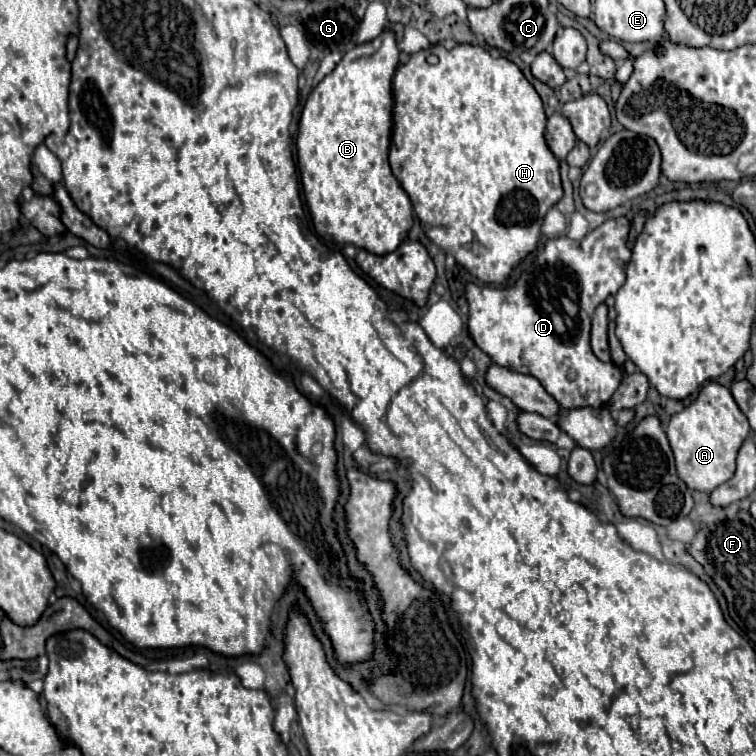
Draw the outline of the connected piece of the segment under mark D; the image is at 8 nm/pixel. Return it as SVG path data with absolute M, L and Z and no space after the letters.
M618 217L618 219L608 219L604 221L600 227L596 227L594 231L590 231L584 239L580 241L572 241L568 237L556 237L556 239L548 239L544 243L544 249L540 253L536 253L534 257L534 273L530 269L524 269L524 273L520 273L520 277L510 285L510 287L482 287L482 285L476 285L476 283L466 283L466 301L468 301L468 307L470 307L470 313L468 313L468 335L470 339L500 367L506 367L506 369L512 369L512 371L518 371L518 373L524 373L524 375L532 375L536 379L540 379L540 383L544 385L544 389L564 407L564 409L572 409L572 407L584 407L584 405L590 405L590 407L604 407L608 403L608 399L612 397L612 393L616 391L616 387L622 383L622 371L618 365L614 363L602 363L600 359L596 359L596 355L592 353L592 347L590 347L590 317L594 313L594 309L612 293L616 293L622 285L624 285L624 267L628 267L628 259L630 259L630 249L626 247L626 239L628 239L628 231L630 231L630 221L626 217Z

